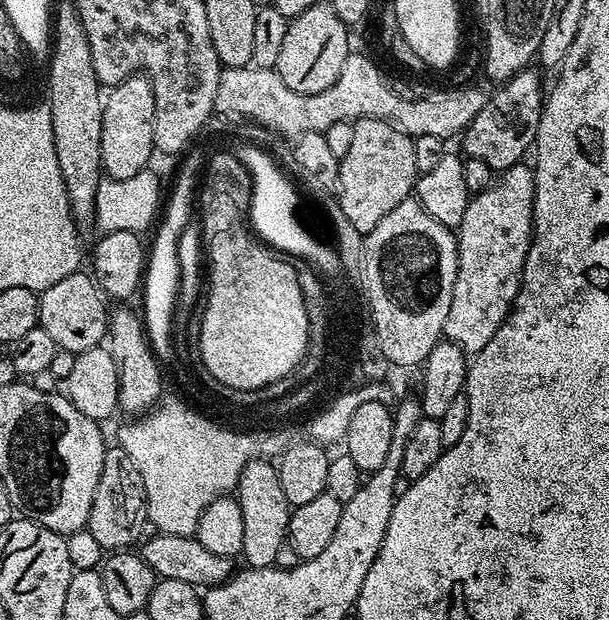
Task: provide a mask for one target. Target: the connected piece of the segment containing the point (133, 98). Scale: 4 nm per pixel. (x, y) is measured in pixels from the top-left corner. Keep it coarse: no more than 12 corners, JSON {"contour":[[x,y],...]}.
{"contour":[[146,74],[103,99],[102,166],[128,179],[156,150]]}

